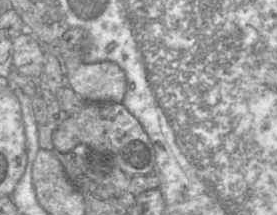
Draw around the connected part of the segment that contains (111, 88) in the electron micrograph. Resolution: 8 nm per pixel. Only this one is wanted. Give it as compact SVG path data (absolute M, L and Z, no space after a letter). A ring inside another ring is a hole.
M67 53L59 59L66 84L88 102L121 103L127 87L123 70L114 62L84 63Z

